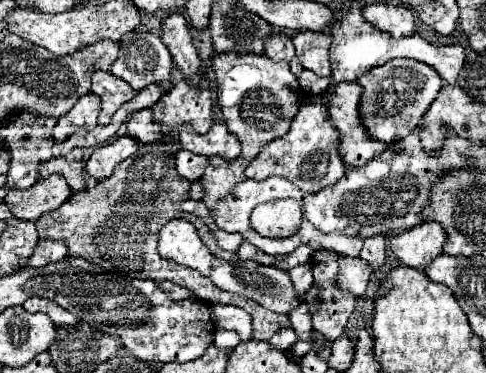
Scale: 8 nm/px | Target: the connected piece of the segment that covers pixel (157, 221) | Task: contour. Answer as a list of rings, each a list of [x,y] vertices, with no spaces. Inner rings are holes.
[[[152,143],[152,145],[140,145],[140,155],[130,157],[128,161],[122,161],[116,167],[116,173],[112,177],[96,183],[94,187],[88,187],[84,191],[74,193],[60,209],[60,221],[54,221],[52,215],[58,213],[48,213],[42,215],[36,221],[40,237],[46,239],[64,239],[68,241],[70,255],[88,259],[90,263],[96,263],[104,269],[110,269],[112,273],[120,273],[132,279],[152,279],[152,281],[174,281],[182,287],[192,289],[196,295],[200,295],[206,301],[212,303],[234,303],[238,307],[244,307],[250,317],[252,317],[252,339],[256,341],[266,341],[270,339],[276,331],[290,327],[288,315],[276,315],[260,305],[256,305],[252,299],[246,299],[242,295],[230,295],[226,291],[220,291],[210,279],[202,275],[190,273],[188,267],[172,263],[158,253],[158,233],[160,229],[172,221],[172,219],[186,219],[192,223],[202,237],[204,245],[208,251],[224,261],[238,261],[236,253],[224,251],[216,245],[216,239],[208,231],[208,227],[194,215],[184,213],[180,203],[188,199],[188,189],[190,181],[180,177],[176,171],[176,161],[174,153],[178,151],[176,143]]]

